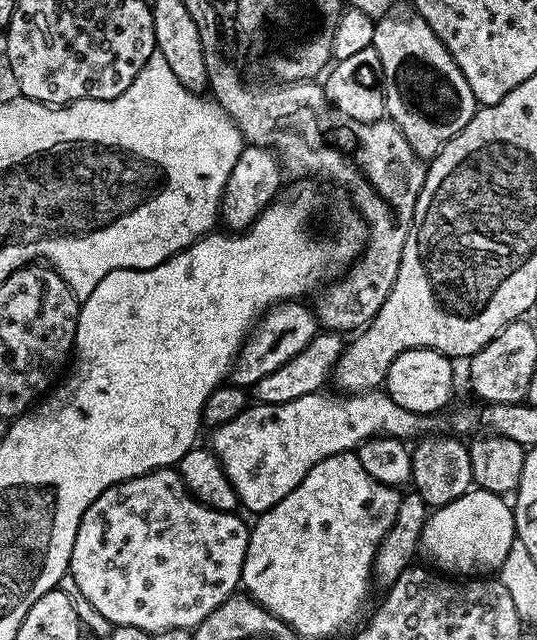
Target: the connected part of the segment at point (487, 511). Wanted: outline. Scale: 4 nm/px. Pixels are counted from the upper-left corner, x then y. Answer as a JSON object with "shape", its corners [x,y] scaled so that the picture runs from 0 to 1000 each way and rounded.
{"shape":[[[883,761],[842,786],[814,791],[795,806],[778,850],[784,869],[793,869],[810,891],[849,898],[909,898],[935,886],[961,841],[948,784],[933,772]]]}

